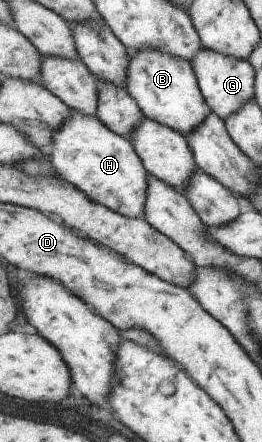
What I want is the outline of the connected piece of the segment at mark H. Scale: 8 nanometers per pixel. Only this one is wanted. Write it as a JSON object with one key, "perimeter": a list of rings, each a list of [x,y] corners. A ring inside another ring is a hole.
{"perimeter":[[[73,111],[69,122],[57,130],[56,141],[49,154],[53,156],[53,166],[57,166],[57,176],[76,184],[89,198],[127,218],[145,218],[149,172],[144,160],[128,138],[105,126],[99,117]]]}

